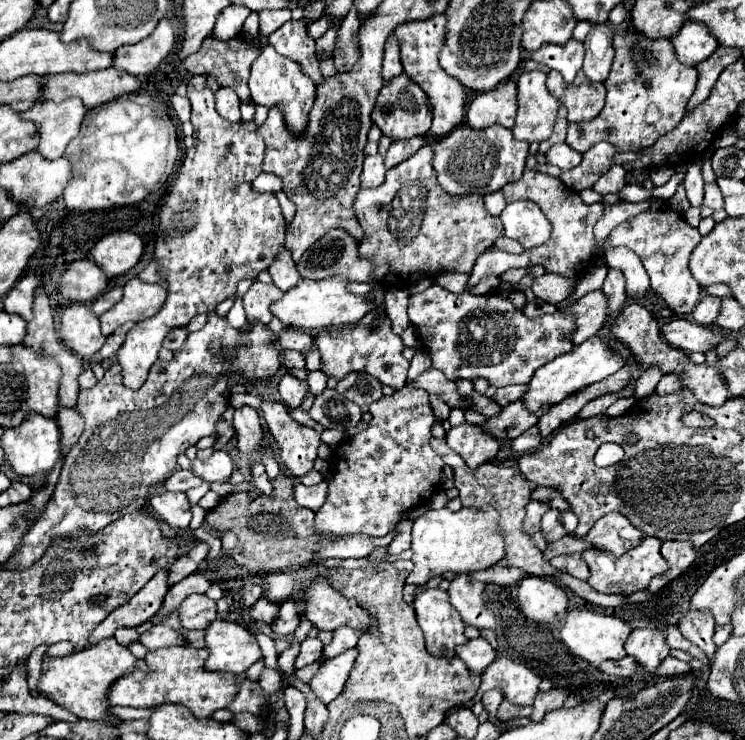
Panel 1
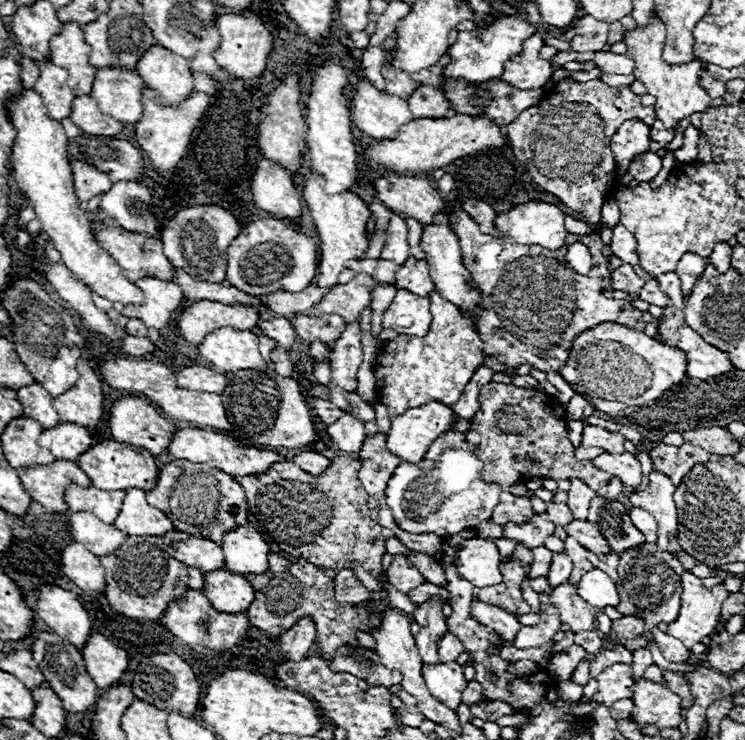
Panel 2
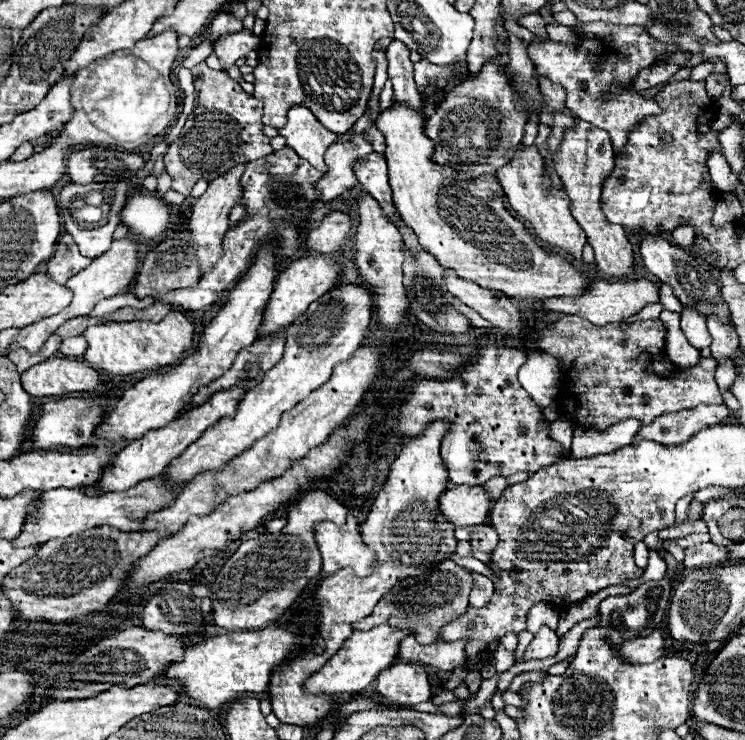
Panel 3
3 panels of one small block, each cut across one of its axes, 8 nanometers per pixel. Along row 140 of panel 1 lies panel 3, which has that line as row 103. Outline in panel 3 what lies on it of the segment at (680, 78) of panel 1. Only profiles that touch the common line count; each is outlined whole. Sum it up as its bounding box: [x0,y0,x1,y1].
[528,22,678,150]

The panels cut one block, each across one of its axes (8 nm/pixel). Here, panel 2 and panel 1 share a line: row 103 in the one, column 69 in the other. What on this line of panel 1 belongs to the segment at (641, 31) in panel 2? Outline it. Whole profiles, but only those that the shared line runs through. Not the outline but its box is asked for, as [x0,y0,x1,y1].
[38,638,144,724]

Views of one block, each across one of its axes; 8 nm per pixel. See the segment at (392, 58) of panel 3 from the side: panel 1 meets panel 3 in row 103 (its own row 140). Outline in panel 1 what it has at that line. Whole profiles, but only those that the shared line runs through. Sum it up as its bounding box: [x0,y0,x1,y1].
[384,136,424,168]

